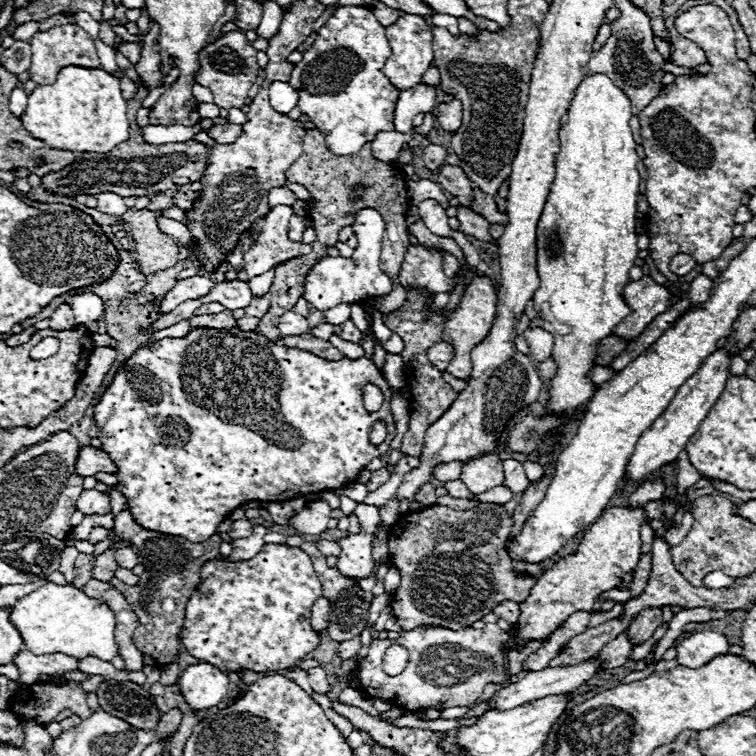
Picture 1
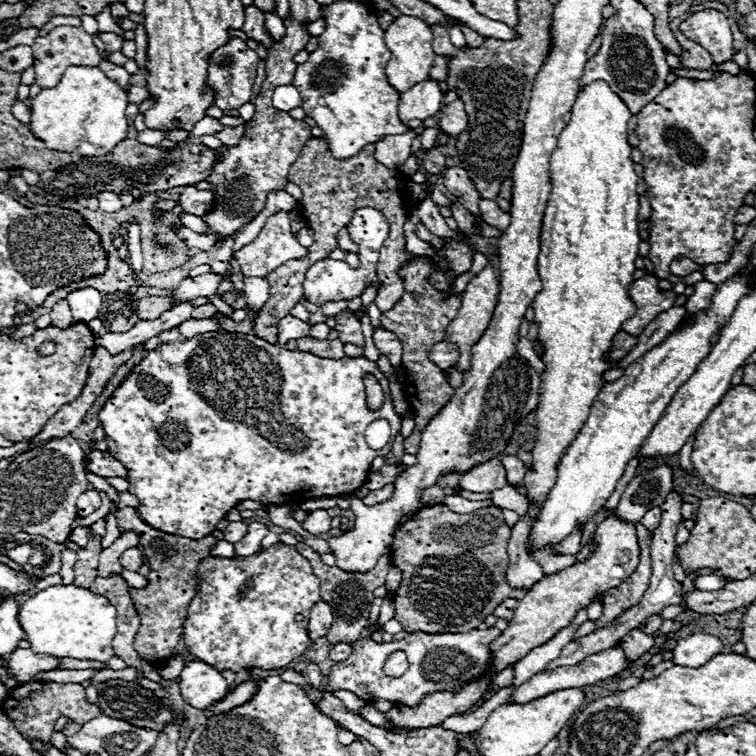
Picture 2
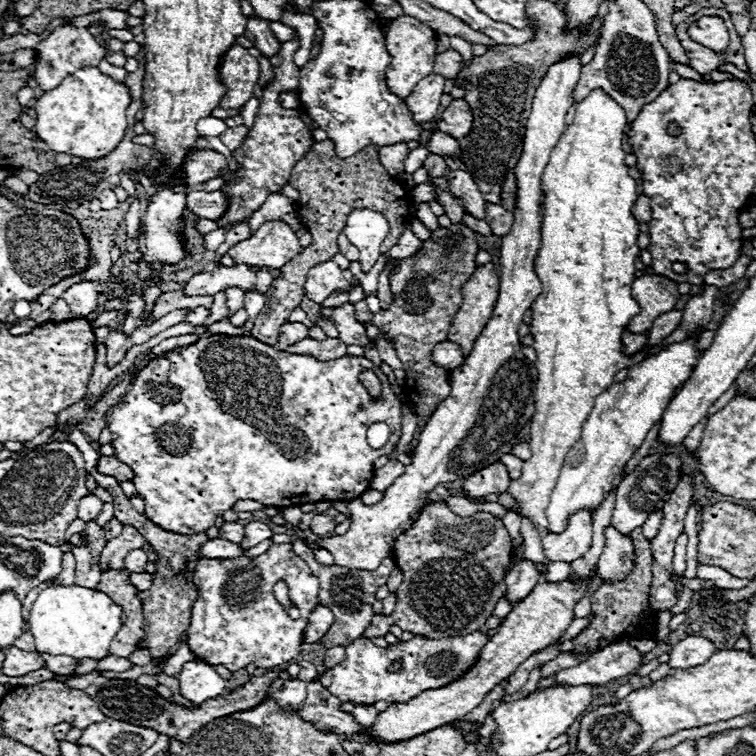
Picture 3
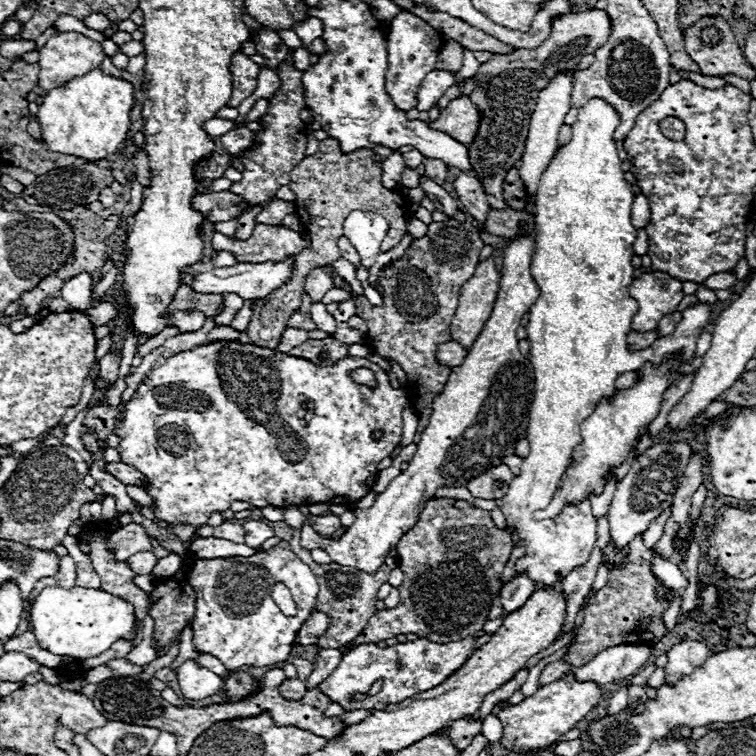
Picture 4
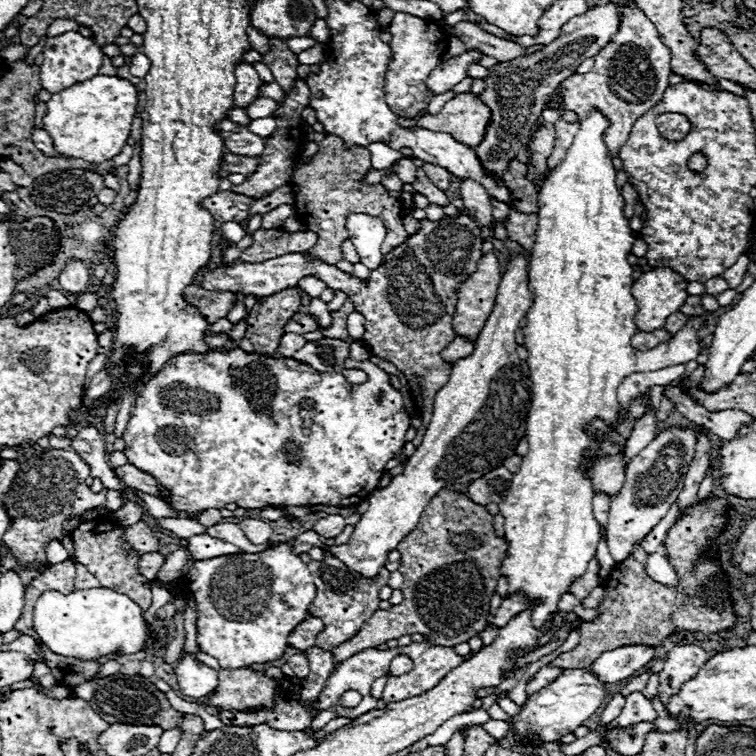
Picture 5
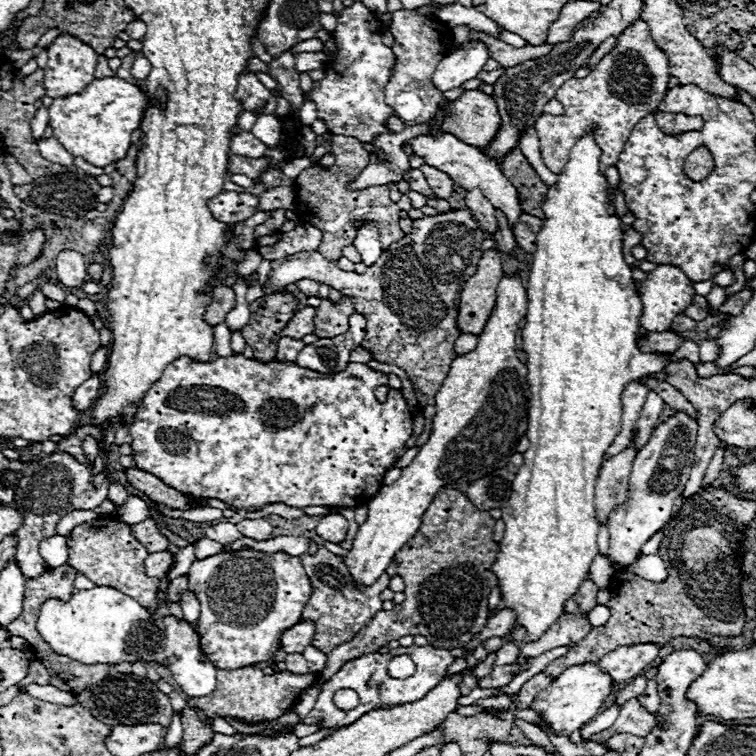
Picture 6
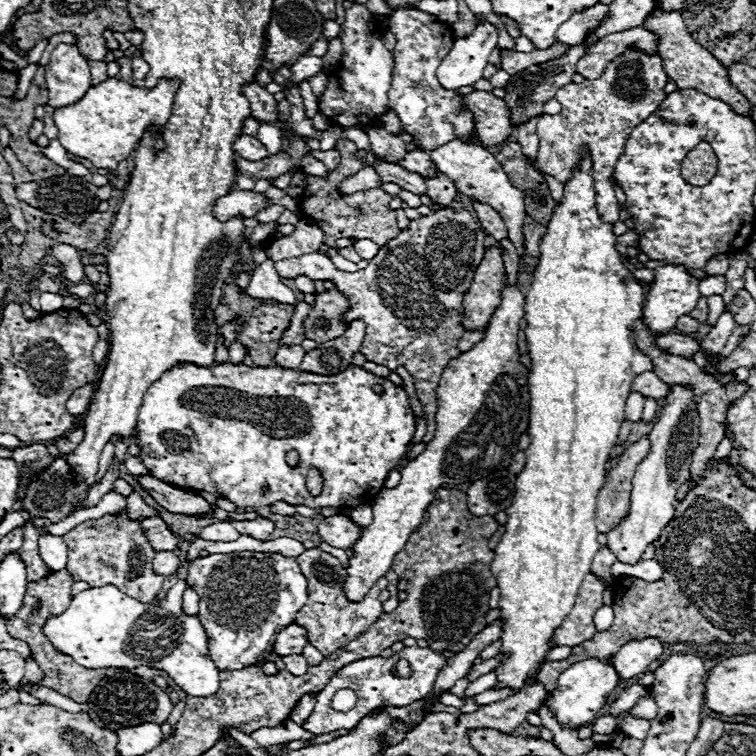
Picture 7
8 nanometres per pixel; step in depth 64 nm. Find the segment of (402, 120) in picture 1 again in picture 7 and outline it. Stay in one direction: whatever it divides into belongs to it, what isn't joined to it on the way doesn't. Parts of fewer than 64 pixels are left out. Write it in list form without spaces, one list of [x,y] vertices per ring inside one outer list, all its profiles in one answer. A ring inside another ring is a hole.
[[[490,22],[478,24],[466,38],[456,38],[452,52],[440,64],[436,76],[448,90],[470,86],[482,78],[490,52],[498,46],[498,28]]]

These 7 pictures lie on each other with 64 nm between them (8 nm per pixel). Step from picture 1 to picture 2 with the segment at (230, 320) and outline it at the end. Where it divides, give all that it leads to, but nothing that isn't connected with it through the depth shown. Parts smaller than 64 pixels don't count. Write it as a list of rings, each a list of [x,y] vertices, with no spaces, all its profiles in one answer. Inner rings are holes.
[[[206,318],[206,320],[186,320],[178,326],[178,332],[182,334],[182,338],[192,338],[192,336],[200,336],[204,332],[214,332],[216,330],[216,322],[218,320],[212,320],[212,318]]]

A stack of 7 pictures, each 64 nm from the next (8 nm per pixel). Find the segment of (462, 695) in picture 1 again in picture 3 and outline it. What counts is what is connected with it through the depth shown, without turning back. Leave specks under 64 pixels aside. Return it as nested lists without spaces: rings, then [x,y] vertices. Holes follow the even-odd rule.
[[[482,632],[442,640],[414,636],[408,642],[396,642],[388,648],[380,648],[368,638],[358,638],[350,646],[346,646],[348,656],[336,668],[320,676],[320,684],[328,688],[332,696],[340,698],[342,702],[352,702],[354,706],[372,706],[378,700],[384,700],[388,704],[408,702],[424,690],[440,688],[462,676],[476,662],[478,652],[488,640],[490,638]],[[396,660],[402,660],[402,668],[398,672],[388,672],[388,666]]]

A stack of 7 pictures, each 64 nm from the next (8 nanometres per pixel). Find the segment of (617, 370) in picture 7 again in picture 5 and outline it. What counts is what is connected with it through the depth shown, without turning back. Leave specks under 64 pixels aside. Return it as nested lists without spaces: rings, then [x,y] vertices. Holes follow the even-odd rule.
[[[592,112],[574,136],[574,144],[568,148],[562,164],[540,184],[542,188],[538,194],[538,230],[528,270],[534,300],[526,314],[526,326],[522,328],[532,380],[532,406],[526,426],[530,450],[512,478],[508,496],[500,504],[500,514],[506,520],[504,538],[508,540],[508,552],[500,564],[500,574],[508,578],[508,594],[522,592],[528,602],[540,600],[532,610],[534,628],[542,628],[550,616],[558,612],[560,596],[568,594],[568,588],[586,572],[590,560],[596,556],[600,540],[600,524],[592,514],[594,490],[590,470],[594,460],[584,460],[584,452],[598,452],[600,446],[584,432],[584,426],[594,418],[602,418],[606,426],[612,428],[612,420],[620,414],[616,390],[626,376],[686,364],[696,360],[700,350],[696,332],[702,318],[694,316],[690,316],[688,326],[673,335],[670,344],[660,344],[646,352],[640,352],[630,344],[632,336],[638,332],[634,322],[638,304],[632,296],[634,278],[632,266],[626,260],[634,238],[622,212],[624,198],[616,190],[616,172],[602,142],[606,126],[608,120],[600,112]]]

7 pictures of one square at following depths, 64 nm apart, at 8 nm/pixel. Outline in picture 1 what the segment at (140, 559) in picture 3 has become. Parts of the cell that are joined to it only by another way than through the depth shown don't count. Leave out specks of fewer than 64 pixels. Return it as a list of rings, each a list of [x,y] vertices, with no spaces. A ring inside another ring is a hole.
[[[120,548],[116,552],[116,562],[120,568],[128,568],[132,570],[136,564],[138,564],[138,554],[134,548]]]

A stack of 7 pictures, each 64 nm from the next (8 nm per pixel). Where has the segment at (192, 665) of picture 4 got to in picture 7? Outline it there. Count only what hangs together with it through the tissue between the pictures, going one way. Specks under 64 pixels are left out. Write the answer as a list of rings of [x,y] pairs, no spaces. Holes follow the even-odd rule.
[[[180,580],[156,602],[142,604],[116,586],[88,588],[72,598],[62,616],[50,618],[44,632],[56,650],[68,654],[84,668],[134,670],[148,666],[164,670],[188,696],[212,696],[220,686],[220,670],[210,660],[208,634],[198,616],[182,612],[184,590],[186,582]]]

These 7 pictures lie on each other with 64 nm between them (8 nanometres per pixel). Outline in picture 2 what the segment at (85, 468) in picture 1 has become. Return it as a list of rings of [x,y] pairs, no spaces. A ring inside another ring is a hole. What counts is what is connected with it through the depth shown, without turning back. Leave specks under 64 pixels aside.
[[[98,450],[90,452],[88,470],[102,478],[114,478],[114,476],[124,478],[126,476],[126,468],[116,458],[112,458],[108,452],[98,452]]]

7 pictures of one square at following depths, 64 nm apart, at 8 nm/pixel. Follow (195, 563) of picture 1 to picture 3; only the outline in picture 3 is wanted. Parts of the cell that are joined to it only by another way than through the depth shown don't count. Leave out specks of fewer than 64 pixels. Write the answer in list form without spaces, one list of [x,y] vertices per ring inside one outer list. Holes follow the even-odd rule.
[[[96,468],[92,470],[92,476],[96,478],[98,486],[106,488],[112,498],[114,498],[114,516],[126,526],[126,524],[132,524],[136,526],[140,532],[144,532],[144,538],[148,542],[148,546],[152,546],[154,552],[160,554],[160,558],[156,560],[156,572],[154,572],[154,586],[146,592],[140,592],[140,600],[144,602],[144,632],[146,632],[146,638],[138,644],[138,646],[144,646],[144,648],[150,648],[152,656],[154,658],[160,658],[160,656],[168,656],[172,650],[168,648],[174,648],[180,638],[184,636],[184,632],[188,630],[190,626],[190,618],[192,618],[192,604],[198,596],[198,590],[196,586],[192,584],[192,574],[194,574],[194,566],[196,562],[202,558],[200,552],[198,552],[198,546],[204,544],[208,540],[206,534],[194,534],[194,536],[184,536],[184,534],[174,534],[174,532],[168,532],[168,530],[162,530],[160,526],[152,524],[146,516],[138,514],[128,496],[122,492],[120,488],[120,482],[116,482],[112,476],[104,476],[100,474]]]

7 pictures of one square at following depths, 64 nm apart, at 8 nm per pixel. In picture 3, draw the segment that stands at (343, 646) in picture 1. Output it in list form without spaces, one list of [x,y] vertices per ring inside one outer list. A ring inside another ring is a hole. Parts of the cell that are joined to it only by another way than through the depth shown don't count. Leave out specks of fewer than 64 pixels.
[[[336,646],[336,648],[326,650],[326,654],[324,654],[324,658],[322,658],[324,668],[326,668],[326,670],[328,670],[328,668],[334,668],[336,664],[340,664],[340,662],[344,660],[344,656],[346,656],[346,650],[344,650],[342,646]]]

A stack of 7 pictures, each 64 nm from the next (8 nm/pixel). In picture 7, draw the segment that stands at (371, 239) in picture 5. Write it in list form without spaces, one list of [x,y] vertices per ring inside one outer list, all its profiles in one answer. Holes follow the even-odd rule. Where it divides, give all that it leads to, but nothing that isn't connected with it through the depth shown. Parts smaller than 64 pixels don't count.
[[[368,238],[358,240],[358,242],[354,244],[354,248],[356,248],[356,252],[360,252],[360,256],[362,256],[364,260],[372,260],[372,258],[378,254],[378,250],[380,250],[380,246],[378,246],[376,242],[368,240]]]

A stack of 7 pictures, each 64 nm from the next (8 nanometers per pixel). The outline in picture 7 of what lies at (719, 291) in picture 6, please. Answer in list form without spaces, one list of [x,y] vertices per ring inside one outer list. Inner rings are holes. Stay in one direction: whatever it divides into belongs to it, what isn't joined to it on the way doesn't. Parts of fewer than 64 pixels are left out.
[[[710,296],[710,298],[708,298],[708,306],[710,306],[710,314],[708,314],[706,324],[712,328],[712,326],[716,324],[716,320],[720,318],[720,314],[724,312],[724,302],[722,302],[722,296]]]

